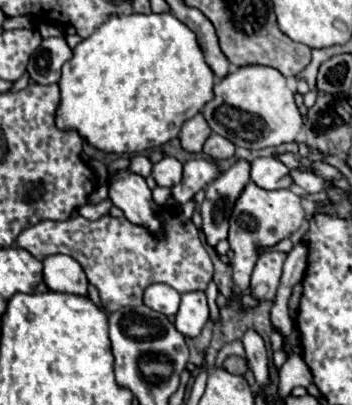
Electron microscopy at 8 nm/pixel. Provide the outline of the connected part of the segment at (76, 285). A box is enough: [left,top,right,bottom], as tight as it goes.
[43,254,89,296]

